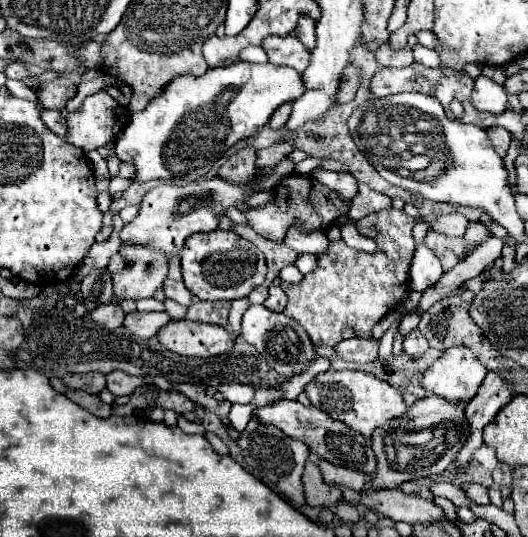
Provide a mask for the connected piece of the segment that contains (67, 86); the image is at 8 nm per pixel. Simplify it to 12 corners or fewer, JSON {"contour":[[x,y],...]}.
{"contour":[[63,73],[34,89],[42,109],[62,111],[79,79]]}

